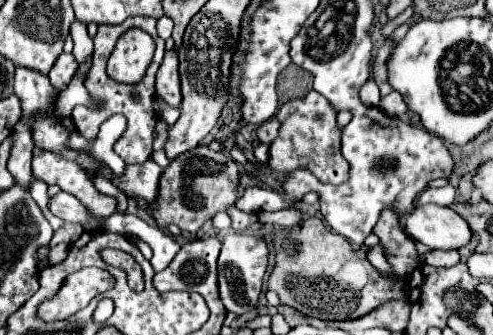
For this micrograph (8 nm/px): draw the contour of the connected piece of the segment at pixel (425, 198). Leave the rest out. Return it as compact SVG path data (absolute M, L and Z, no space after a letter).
M448 184L448 186L444 186L444 188L438 188L438 190L426 188L426 190L418 196L416 206L424 206L424 204L430 204L430 202L432 202L432 204L448 206L448 204L454 202L454 198L456 198L456 188L454 188L452 184Z

